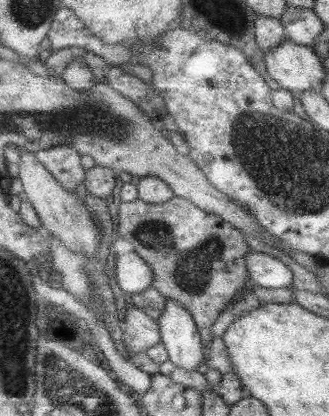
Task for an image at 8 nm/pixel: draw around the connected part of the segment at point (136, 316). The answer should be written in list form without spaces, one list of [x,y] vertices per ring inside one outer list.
[[[128,305],[124,315],[122,341],[130,358],[160,341],[157,322],[143,310]]]

